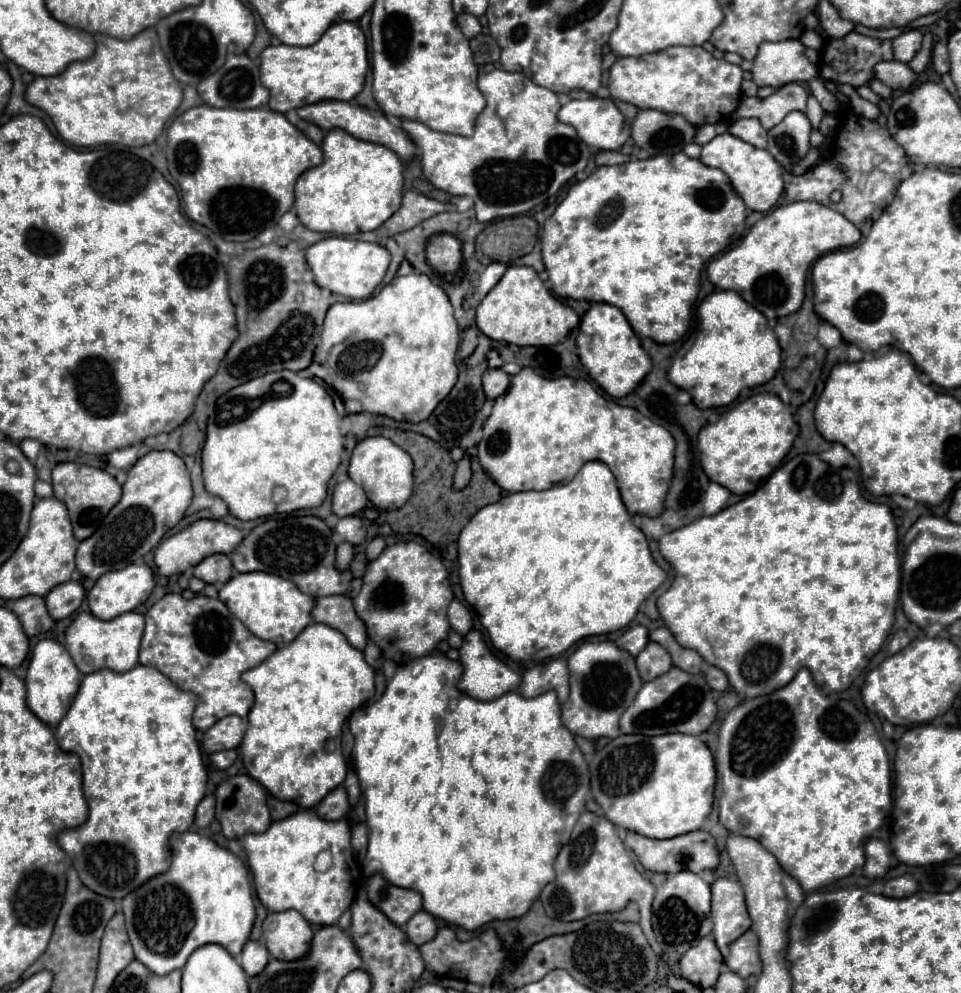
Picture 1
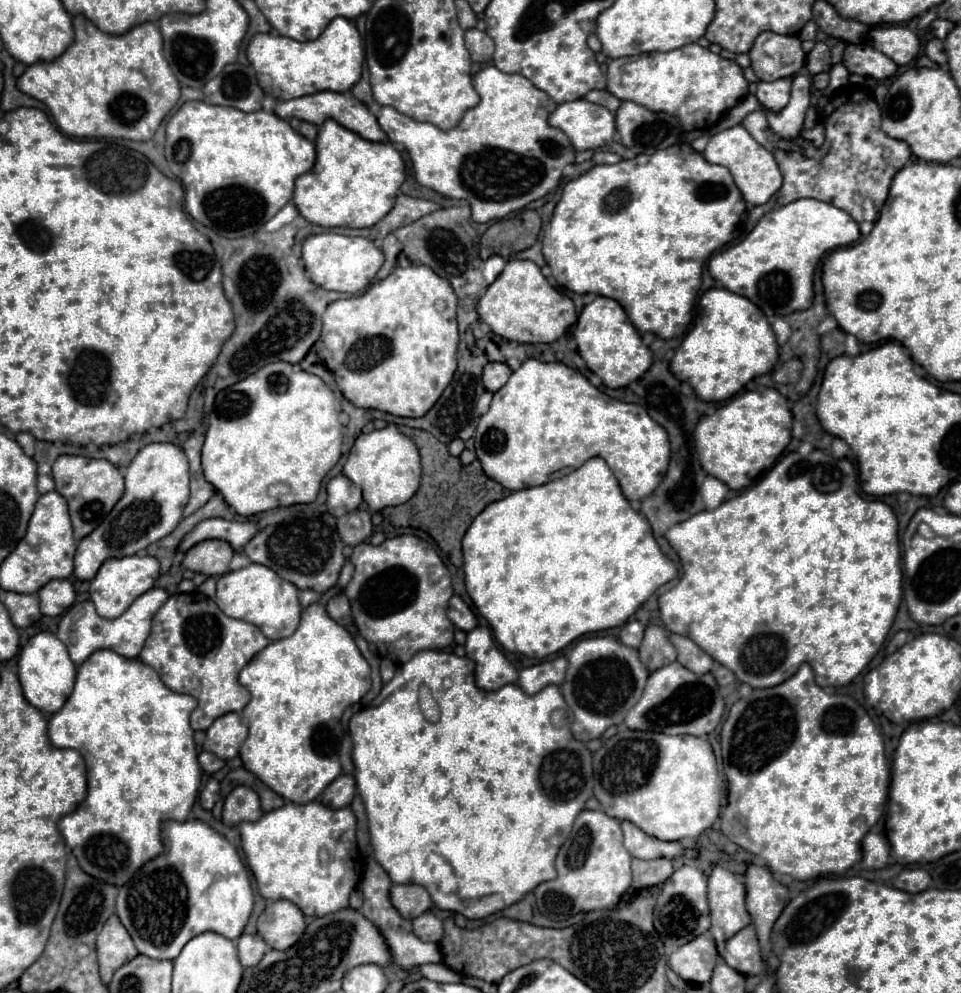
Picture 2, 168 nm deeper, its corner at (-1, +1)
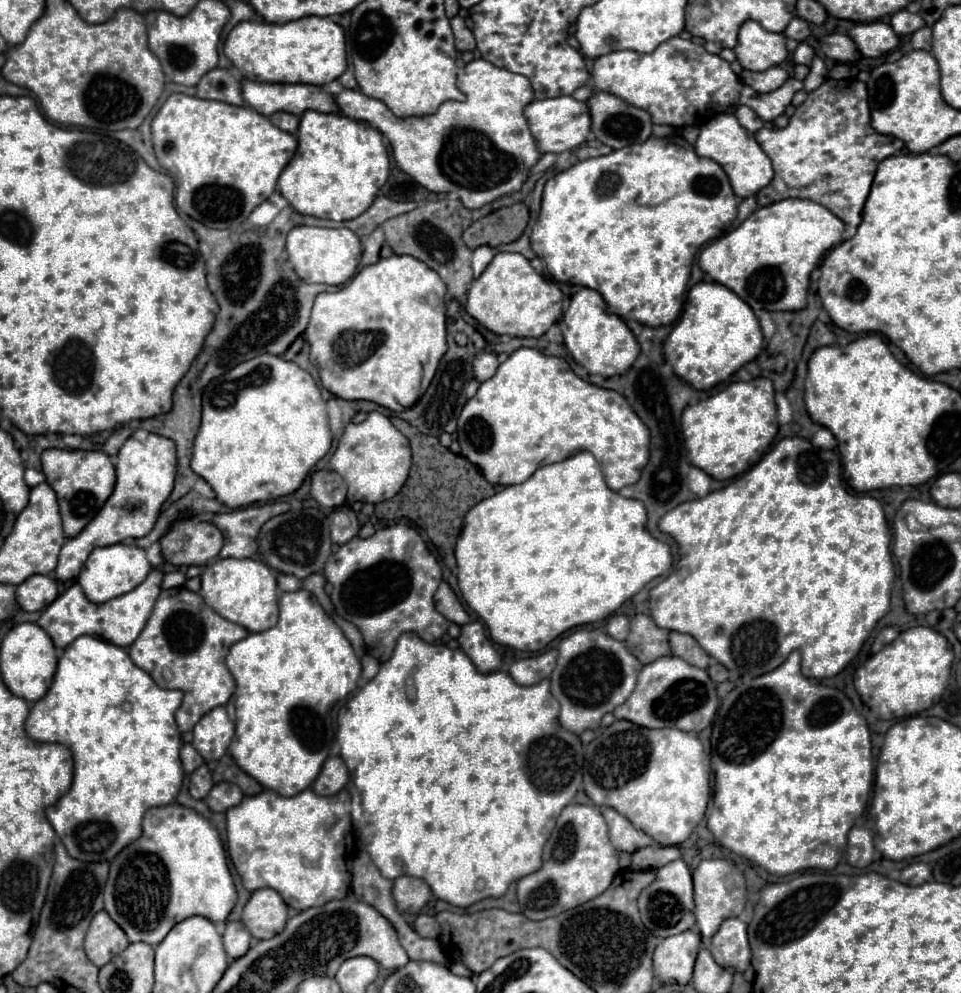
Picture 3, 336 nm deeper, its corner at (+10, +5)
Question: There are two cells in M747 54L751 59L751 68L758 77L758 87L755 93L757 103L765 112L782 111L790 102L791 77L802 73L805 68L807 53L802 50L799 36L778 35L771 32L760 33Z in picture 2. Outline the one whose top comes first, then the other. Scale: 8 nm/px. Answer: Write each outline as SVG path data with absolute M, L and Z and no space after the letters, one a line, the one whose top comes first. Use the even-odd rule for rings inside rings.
M771 32L760 33L747 54L758 82L791 78L802 73L807 57L799 36Z
M791 78L757 83L755 98L765 112L778 113L790 102Z

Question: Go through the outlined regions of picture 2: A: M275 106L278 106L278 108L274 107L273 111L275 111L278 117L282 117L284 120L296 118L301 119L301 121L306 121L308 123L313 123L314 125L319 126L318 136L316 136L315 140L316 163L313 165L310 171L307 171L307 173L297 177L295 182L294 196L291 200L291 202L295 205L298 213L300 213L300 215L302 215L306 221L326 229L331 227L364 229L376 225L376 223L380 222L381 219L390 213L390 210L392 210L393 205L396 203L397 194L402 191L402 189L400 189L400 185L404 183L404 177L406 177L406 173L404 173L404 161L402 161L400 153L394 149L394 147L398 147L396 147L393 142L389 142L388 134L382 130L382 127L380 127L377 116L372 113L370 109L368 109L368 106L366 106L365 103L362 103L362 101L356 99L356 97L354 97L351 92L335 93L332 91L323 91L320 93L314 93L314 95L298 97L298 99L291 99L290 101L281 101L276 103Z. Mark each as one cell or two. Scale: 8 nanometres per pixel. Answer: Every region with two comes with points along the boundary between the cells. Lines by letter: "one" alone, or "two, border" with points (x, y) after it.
A: two, border (319, 126), (328, 118), (332, 118), (345, 128), (352, 130), (367, 140), (388, 142)

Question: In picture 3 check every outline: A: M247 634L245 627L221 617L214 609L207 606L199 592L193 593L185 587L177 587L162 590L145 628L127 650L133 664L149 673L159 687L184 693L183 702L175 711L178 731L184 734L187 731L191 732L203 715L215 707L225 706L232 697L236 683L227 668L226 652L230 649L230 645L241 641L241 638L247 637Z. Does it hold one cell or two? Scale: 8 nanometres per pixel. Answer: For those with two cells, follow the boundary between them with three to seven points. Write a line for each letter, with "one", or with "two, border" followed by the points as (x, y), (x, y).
A: one

